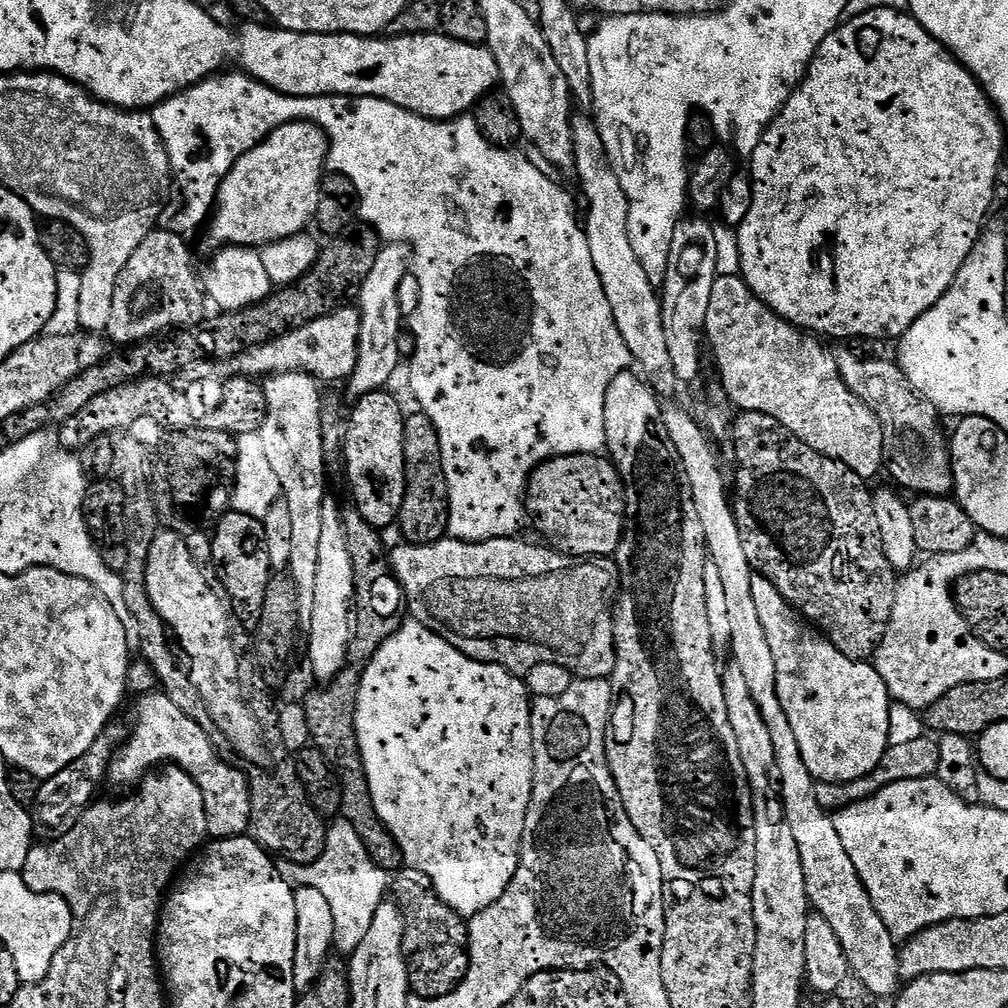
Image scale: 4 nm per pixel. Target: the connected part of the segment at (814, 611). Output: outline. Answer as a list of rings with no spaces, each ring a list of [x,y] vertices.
[[[740,412],[737,417],[736,422],[734,420],[730,428],[730,436],[736,439],[736,464],[740,467],[736,472],[734,511],[738,534],[742,538],[742,550],[746,550],[746,558],[750,562],[753,573],[766,577],[776,587],[778,594],[782,594],[784,600],[788,601],[793,608],[803,610],[804,619],[823,632],[835,648],[842,650],[842,654],[846,654],[851,660],[867,661],[875,653],[876,647],[880,645],[886,626],[890,622],[898,583],[897,573],[890,566],[890,562],[880,545],[878,522],[874,518],[874,510],[872,509],[873,493],[870,491],[869,485],[861,476],[854,474],[854,470],[850,470],[842,462],[831,460],[829,456],[818,454],[818,450],[806,446],[774,418],[770,418],[761,412]]]

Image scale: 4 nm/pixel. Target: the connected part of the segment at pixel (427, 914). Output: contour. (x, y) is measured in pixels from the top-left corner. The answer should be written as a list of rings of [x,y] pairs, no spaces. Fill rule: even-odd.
[[[407,866],[401,867],[395,877],[394,896],[406,917],[402,950],[408,967],[409,989],[426,1000],[437,1000],[439,996],[450,994],[464,981],[468,972],[468,924],[465,917],[440,901],[426,874]]]

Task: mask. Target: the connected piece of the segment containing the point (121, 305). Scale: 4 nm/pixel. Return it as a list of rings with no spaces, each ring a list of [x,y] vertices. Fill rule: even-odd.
[[[154,230],[134,250],[130,257],[130,262],[118,274],[118,286],[114,286],[114,307],[110,313],[110,322],[106,333],[107,339],[113,340],[116,344],[128,344],[135,346],[147,341],[148,337],[156,336],[165,330],[173,328],[190,328],[193,324],[201,324],[206,319],[204,312],[204,302],[206,304],[206,293],[202,287],[201,277],[196,277],[196,272],[192,269],[192,252],[188,249],[188,244],[176,232],[160,232]]]

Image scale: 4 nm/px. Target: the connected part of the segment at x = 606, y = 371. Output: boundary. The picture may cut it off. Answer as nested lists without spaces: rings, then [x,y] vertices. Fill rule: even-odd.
[[[239,70],[210,76],[199,84],[185,88],[156,105],[150,115],[166,146],[178,196],[180,192],[180,209],[172,216],[174,223],[180,224],[183,220],[192,219],[194,223],[203,225],[216,191],[234,162],[238,162],[242,154],[263,144],[265,138],[278,126],[286,126],[291,120],[306,120],[309,124],[318,125],[328,138],[327,167],[343,174],[356,187],[359,219],[373,228],[381,241],[410,246],[410,272],[418,278],[422,302],[418,302],[418,310],[414,310],[410,317],[416,349],[412,352],[412,369],[408,372],[408,380],[420,403],[417,404],[419,411],[425,412],[430,422],[434,422],[434,430],[438,430],[442,466],[446,470],[450,498],[448,536],[451,539],[497,540],[503,536],[516,536],[526,517],[528,478],[539,464],[551,460],[553,456],[600,454],[605,451],[606,390],[610,382],[618,378],[618,374],[629,371],[633,359],[626,342],[622,342],[622,334],[618,334],[618,322],[614,322],[614,310],[610,310],[606,290],[602,290],[602,278],[598,278],[598,270],[594,270],[594,262],[590,259],[590,242],[578,216],[576,220],[576,208],[567,190],[559,188],[561,185],[557,181],[538,170],[535,159],[527,160],[517,150],[497,148],[491,144],[478,130],[475,115],[472,114],[457,116],[455,120],[427,120],[373,96],[287,96]]]

